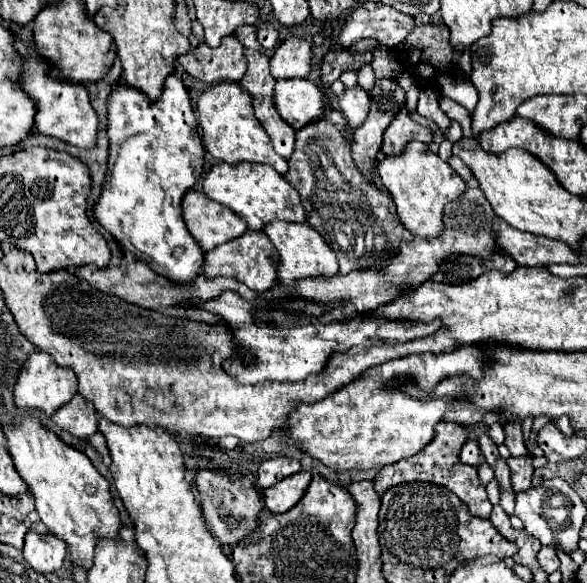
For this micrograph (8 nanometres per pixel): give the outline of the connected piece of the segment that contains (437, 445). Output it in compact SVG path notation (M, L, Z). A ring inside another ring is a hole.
M442 421L436 425L436 435L430 441L430 445L426 445L426 449L422 449L422 453L416 453L414 457L406 457L406 461L398 461L398 465L388 465L384 467L376 477L374 477L374 489L382 495L388 487L398 485L398 483L410 483L410 481L430 481L436 485L444 485L450 491L454 491L470 509L472 515L478 517L490 517L490 501L488 495L484 491L484 485L478 481L476 475L476 467L464 465L460 463L459 452L462 445L468 440L468 433L458 423L452 421Z

